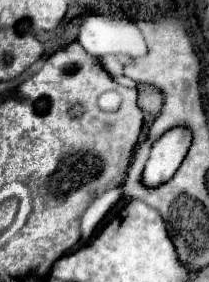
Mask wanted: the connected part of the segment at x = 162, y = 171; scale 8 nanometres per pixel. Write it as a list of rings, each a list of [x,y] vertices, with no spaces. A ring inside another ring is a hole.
[[[177,127],[167,131],[161,139],[157,139],[151,147],[151,155],[141,175],[141,183],[147,187],[157,187],[167,183],[175,171],[179,169],[181,161],[187,155],[191,145],[191,135],[187,129]]]

